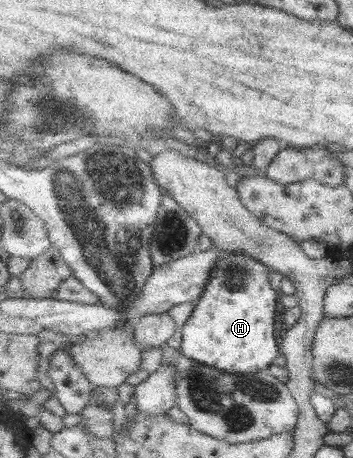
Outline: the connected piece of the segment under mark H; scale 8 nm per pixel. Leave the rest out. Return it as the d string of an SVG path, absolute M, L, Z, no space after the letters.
M223 252L200 301L195 304L193 316L181 331L181 352L228 373L246 375L268 370L282 353L274 329L278 293L270 285L269 269L264 262L245 253Z

